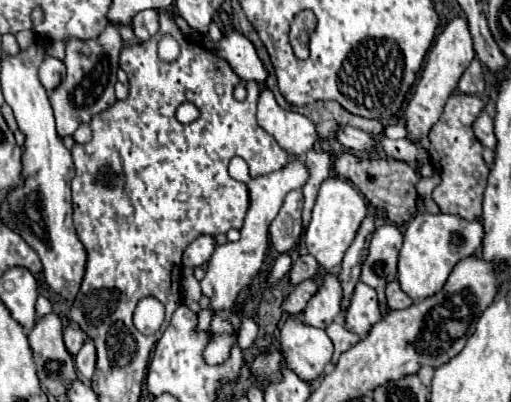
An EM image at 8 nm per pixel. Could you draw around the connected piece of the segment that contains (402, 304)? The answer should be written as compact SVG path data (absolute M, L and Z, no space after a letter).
M392 280L386 286L386 300L388 300L390 310L402 310L402 308L408 308L412 304L412 300L402 292L402 288L396 280Z

